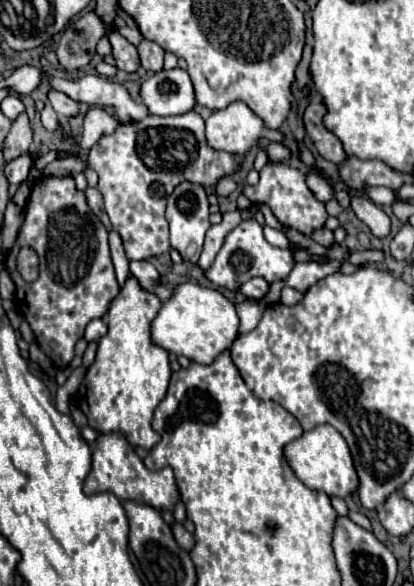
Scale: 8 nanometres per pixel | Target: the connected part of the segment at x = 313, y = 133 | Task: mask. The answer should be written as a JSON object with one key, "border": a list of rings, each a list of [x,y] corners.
{"border":[[[309,104],[305,110],[305,130],[313,142],[313,146],[317,148],[317,152],[325,158],[331,160],[335,164],[343,162],[347,158],[341,142],[321,124],[321,118],[325,114],[325,106],[323,104]]]}

